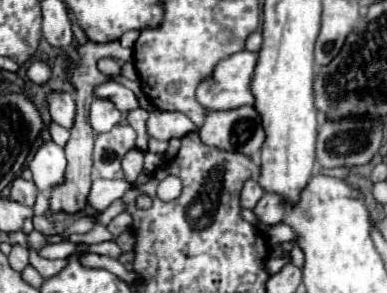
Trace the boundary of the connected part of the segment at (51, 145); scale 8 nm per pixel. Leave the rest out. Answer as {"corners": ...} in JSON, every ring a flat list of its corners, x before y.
{"corners":[[47,142,37,150,29,168,39,192,51,192,51,188,57,188,65,182,65,150,59,148,55,142]]}

